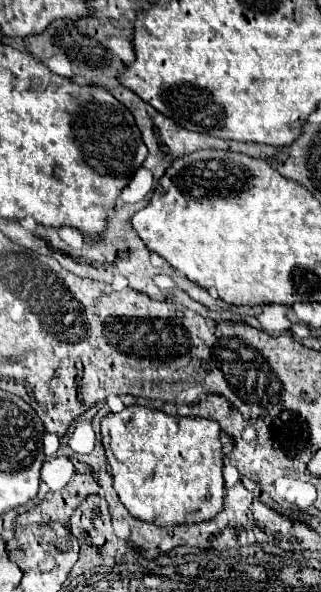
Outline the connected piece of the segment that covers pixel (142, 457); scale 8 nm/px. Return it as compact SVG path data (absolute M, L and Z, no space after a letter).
M127 406L119 414L107 414L101 420L101 436L115 480L115 490L123 506L143 522L155 526L197 524L211 520L223 508L223 452L221 428L213 420L171 416L145 406Z

